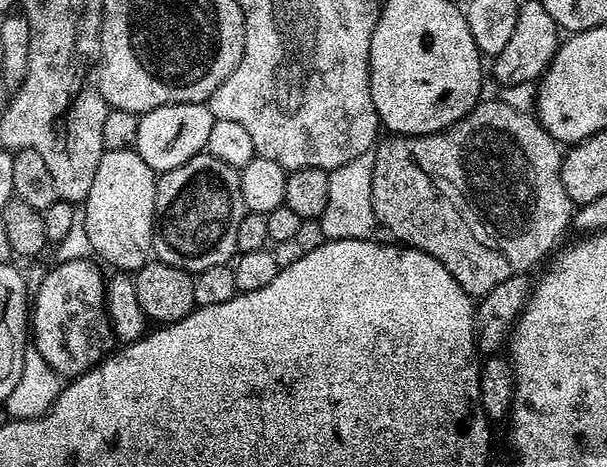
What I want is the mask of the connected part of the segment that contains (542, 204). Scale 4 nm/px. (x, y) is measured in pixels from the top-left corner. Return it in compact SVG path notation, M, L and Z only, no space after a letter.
M497 97L487 99L478 102L477 106L471 109L471 113L467 113L462 119L455 121L455 125L442 131L436 131L430 135L390 134L385 137L389 139L382 138L375 147L375 177L371 177L371 201L378 224L382 228L385 226L394 235L392 238L398 244L413 247L416 251L435 257L435 261L439 261L439 265L443 265L443 269L447 269L447 273L451 273L451 277L459 281L462 289L474 297L480 297L491 289L495 289L499 281L507 281L513 275L526 274L530 270L528 267L535 266L541 258L544 260L562 242L561 234L565 230L567 232L570 230L575 210L574 203L567 197L567 189L563 189L561 176L563 151L557 140L552 139L541 128L540 123L530 112L511 109L511 105L502 103Z

